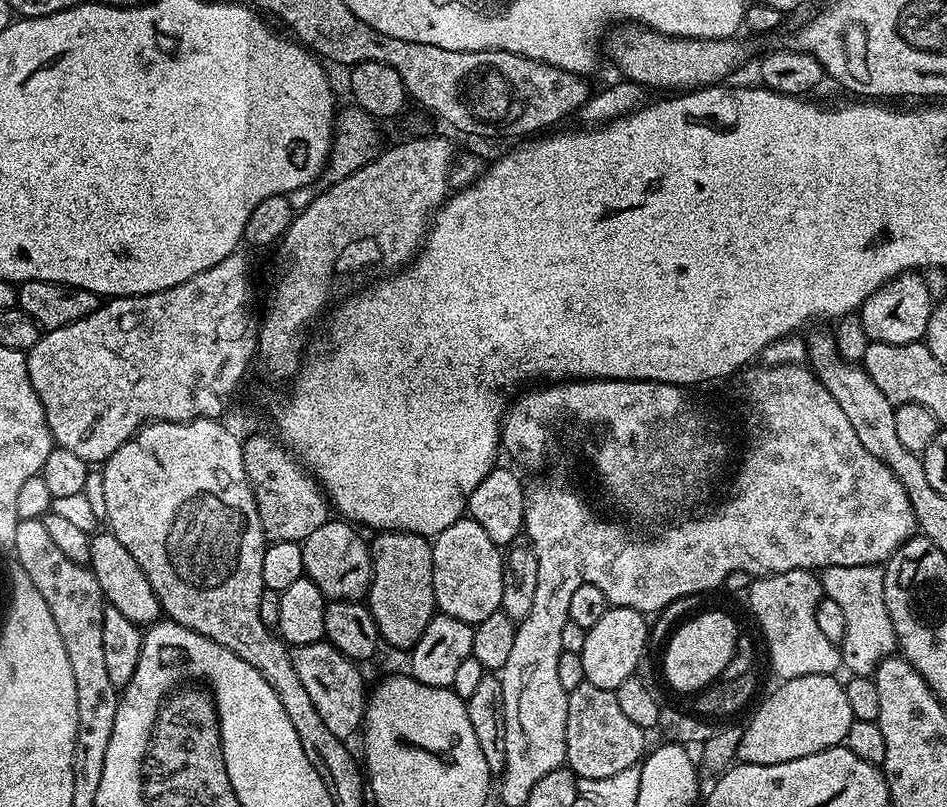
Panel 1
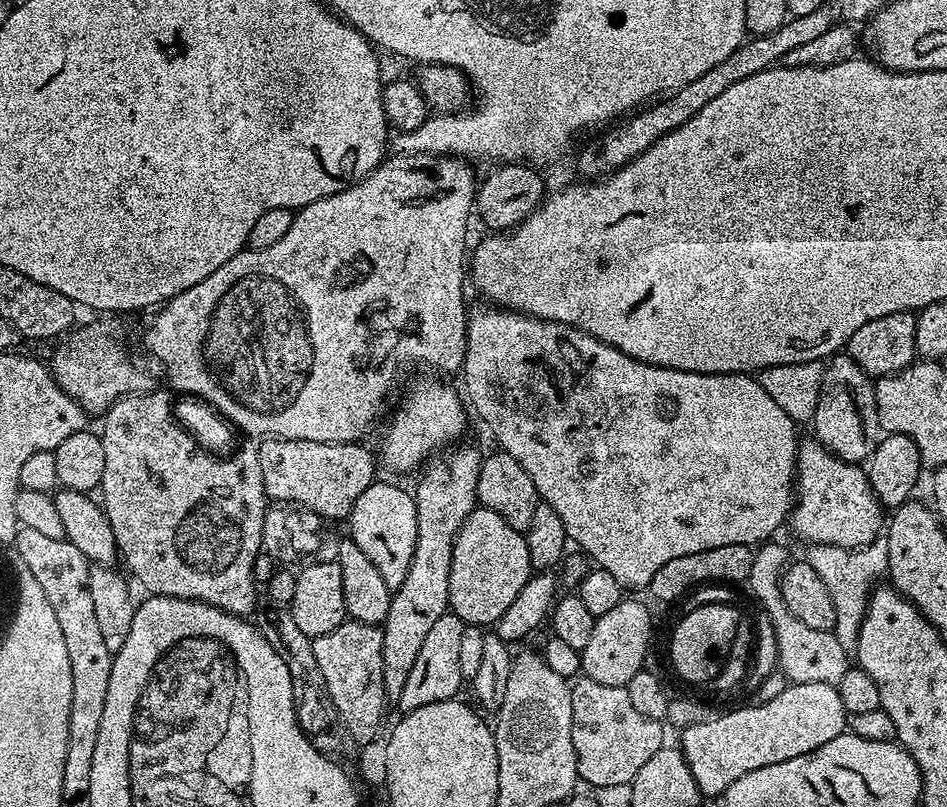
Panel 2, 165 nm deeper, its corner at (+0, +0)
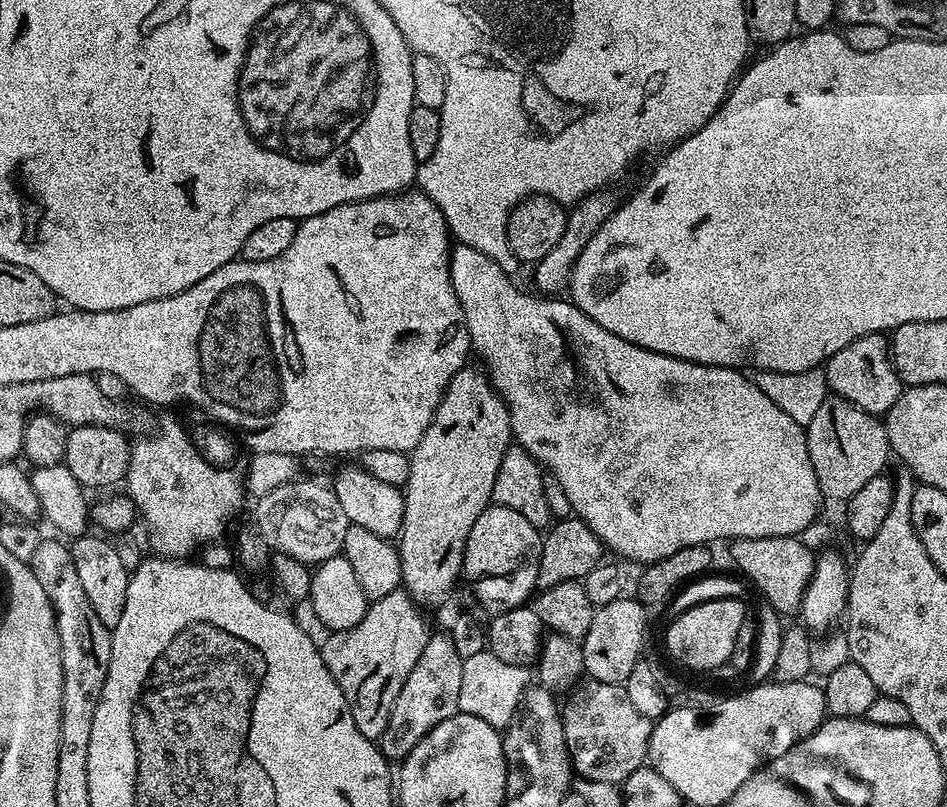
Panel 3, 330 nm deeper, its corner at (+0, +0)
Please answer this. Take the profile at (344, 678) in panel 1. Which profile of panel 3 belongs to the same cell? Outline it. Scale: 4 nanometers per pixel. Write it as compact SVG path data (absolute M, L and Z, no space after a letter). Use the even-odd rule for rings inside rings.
M403 590L386 594L386 598L371 601L358 626L350 626L341 632L332 632L319 645L326 670L334 674L334 682L346 694L350 714L354 714L354 726L366 734L366 738L379 741L382 730L390 718L394 698L406 682L414 662L422 658L430 635L428 620L420 612L415 600Z

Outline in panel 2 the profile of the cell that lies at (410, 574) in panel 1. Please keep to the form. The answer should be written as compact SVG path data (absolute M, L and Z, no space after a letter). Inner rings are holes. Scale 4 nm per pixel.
M373 482L369 488L358 494L358 502L348 511L346 525L347 535L374 562L378 574L382 574L382 582L395 589L402 586L406 578L406 570L410 570L410 558L414 558L414 546L418 542L418 520L416 501L413 493L396 484L380 484Z

